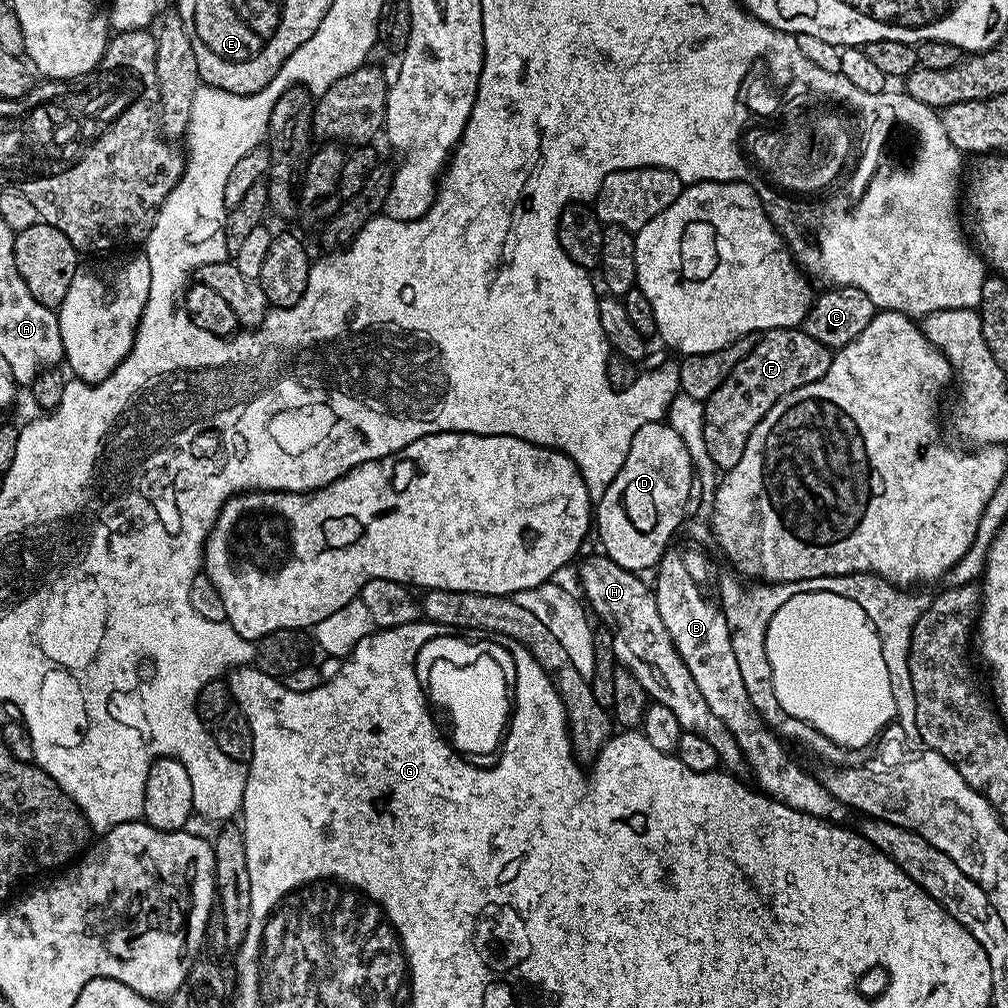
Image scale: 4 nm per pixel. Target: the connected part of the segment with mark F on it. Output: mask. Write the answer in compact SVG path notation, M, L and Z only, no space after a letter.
M791 326L788 328L772 328L759 337L760 340L751 349L745 351L744 357L728 371L727 376L707 400L703 401L704 405L704 430L706 450L709 451L710 458L716 464L717 469L727 470L733 468L742 458L742 450L758 422L786 394L806 386L810 382L818 382L826 370L830 370L833 349L827 348L822 342L818 342L814 336L800 326Z

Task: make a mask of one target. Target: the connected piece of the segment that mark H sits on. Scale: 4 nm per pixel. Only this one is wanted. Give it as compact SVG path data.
M607 554L592 556L581 568L578 568L578 581L582 587L582 596L588 599L588 604L597 612L601 621L607 622L615 631L619 643L636 660L641 660L648 668L656 671L658 679L664 683L664 693L658 696L659 703L670 706L674 716L678 718L681 728L686 732L702 734L714 750L718 750L721 761L729 769L745 763L744 754L740 750L739 742L732 736L723 720L707 705L706 698L698 688L698 682L691 677L686 662L679 656L662 617L656 605L653 589L643 584L637 573L618 566Z

